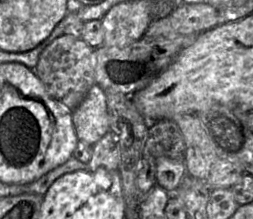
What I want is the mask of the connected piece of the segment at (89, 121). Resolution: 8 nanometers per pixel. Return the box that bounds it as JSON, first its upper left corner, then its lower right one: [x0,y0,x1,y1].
[72,85,110,145]

